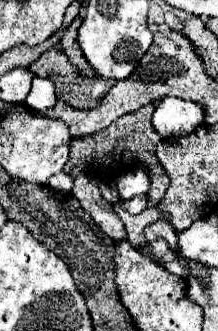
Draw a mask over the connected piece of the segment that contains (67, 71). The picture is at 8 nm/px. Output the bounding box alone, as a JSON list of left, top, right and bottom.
[29,48,115,110]

